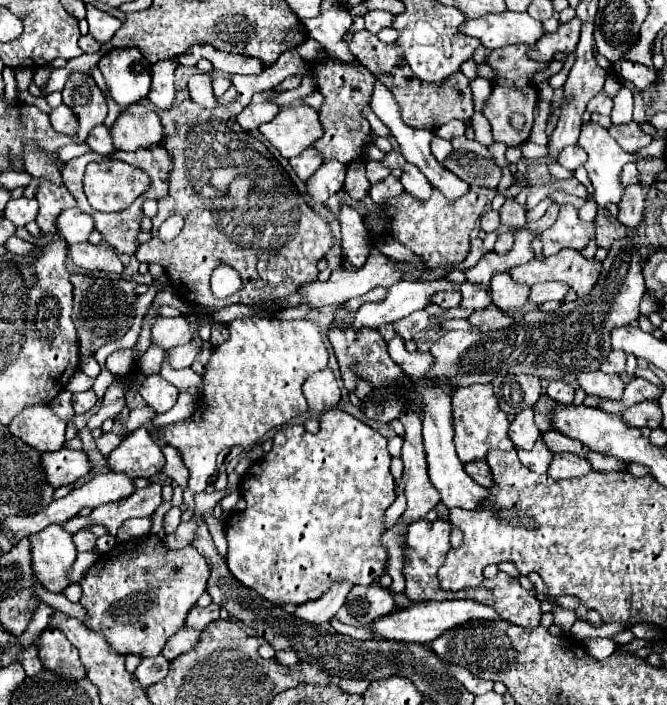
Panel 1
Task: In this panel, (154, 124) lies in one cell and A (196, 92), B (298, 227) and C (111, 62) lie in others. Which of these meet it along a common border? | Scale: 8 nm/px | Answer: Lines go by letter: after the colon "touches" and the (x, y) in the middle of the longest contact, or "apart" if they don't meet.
A: apart
B: touches (157, 115)
C: touches (130, 105)

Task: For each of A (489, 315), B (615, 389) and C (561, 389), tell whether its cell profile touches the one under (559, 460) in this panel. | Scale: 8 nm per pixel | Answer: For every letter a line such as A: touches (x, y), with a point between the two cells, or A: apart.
A: apart
B: apart
C: apart

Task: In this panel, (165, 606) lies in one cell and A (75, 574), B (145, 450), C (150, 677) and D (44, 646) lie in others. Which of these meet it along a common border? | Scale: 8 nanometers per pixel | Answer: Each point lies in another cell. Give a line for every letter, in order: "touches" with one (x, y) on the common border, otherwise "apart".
A: touches (87, 570)
B: apart
C: touches (150, 656)
D: apart

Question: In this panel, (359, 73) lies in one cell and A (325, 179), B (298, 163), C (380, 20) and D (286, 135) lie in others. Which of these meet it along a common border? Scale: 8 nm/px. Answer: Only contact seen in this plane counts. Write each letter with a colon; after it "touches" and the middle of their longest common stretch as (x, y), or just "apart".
A: touches (335, 160)
B: touches (318, 152)
C: apart
D: touches (322, 128)

